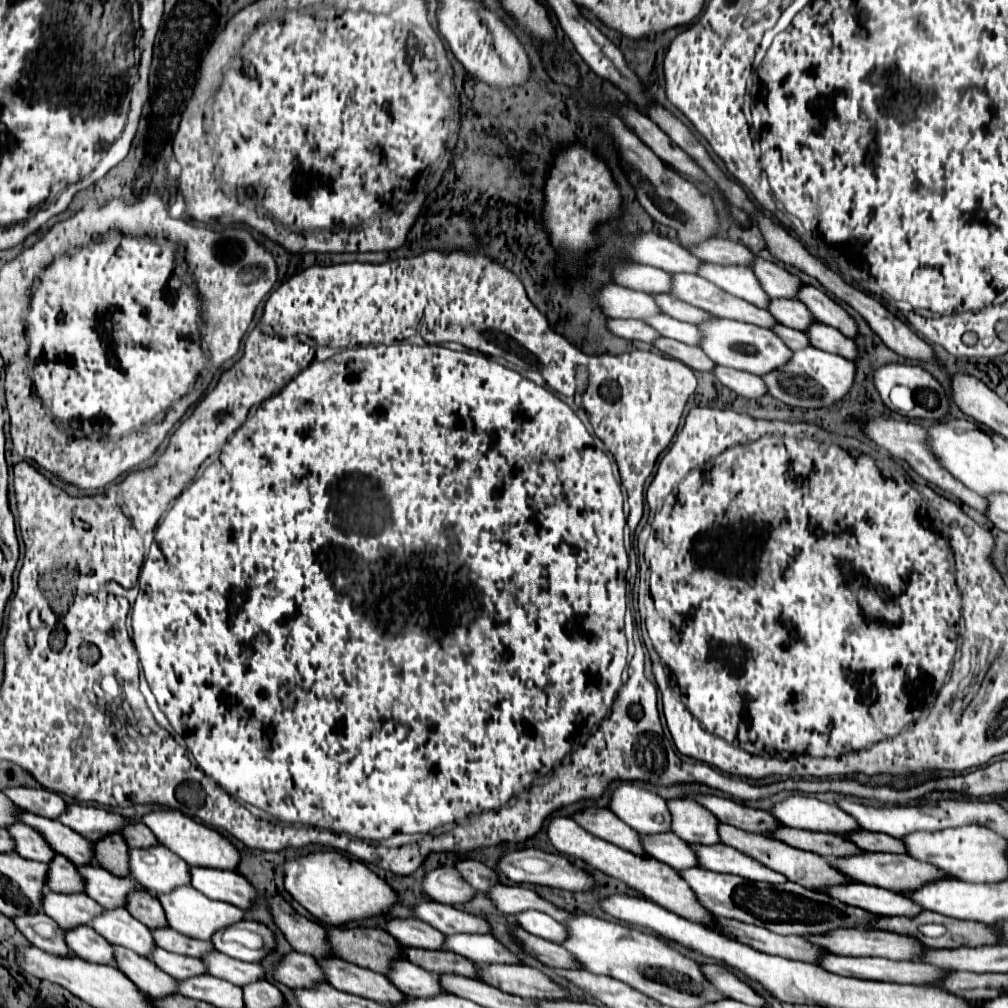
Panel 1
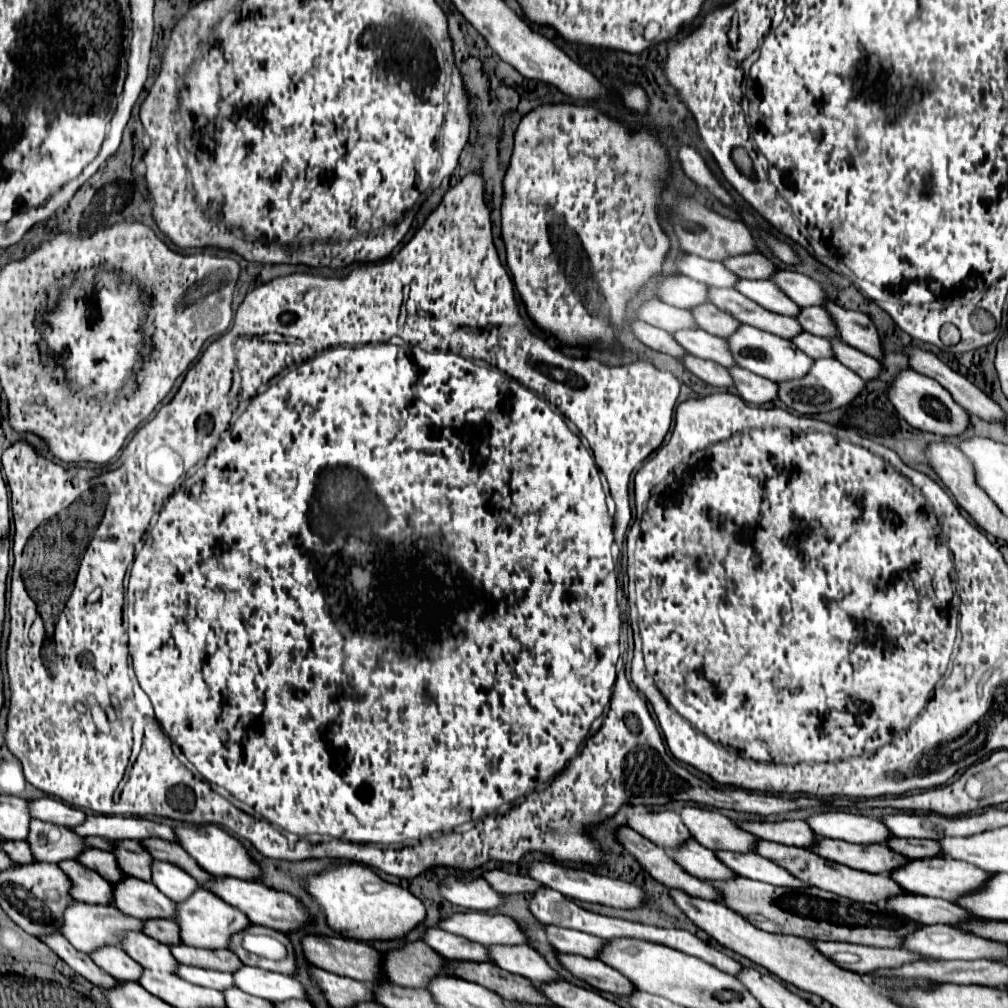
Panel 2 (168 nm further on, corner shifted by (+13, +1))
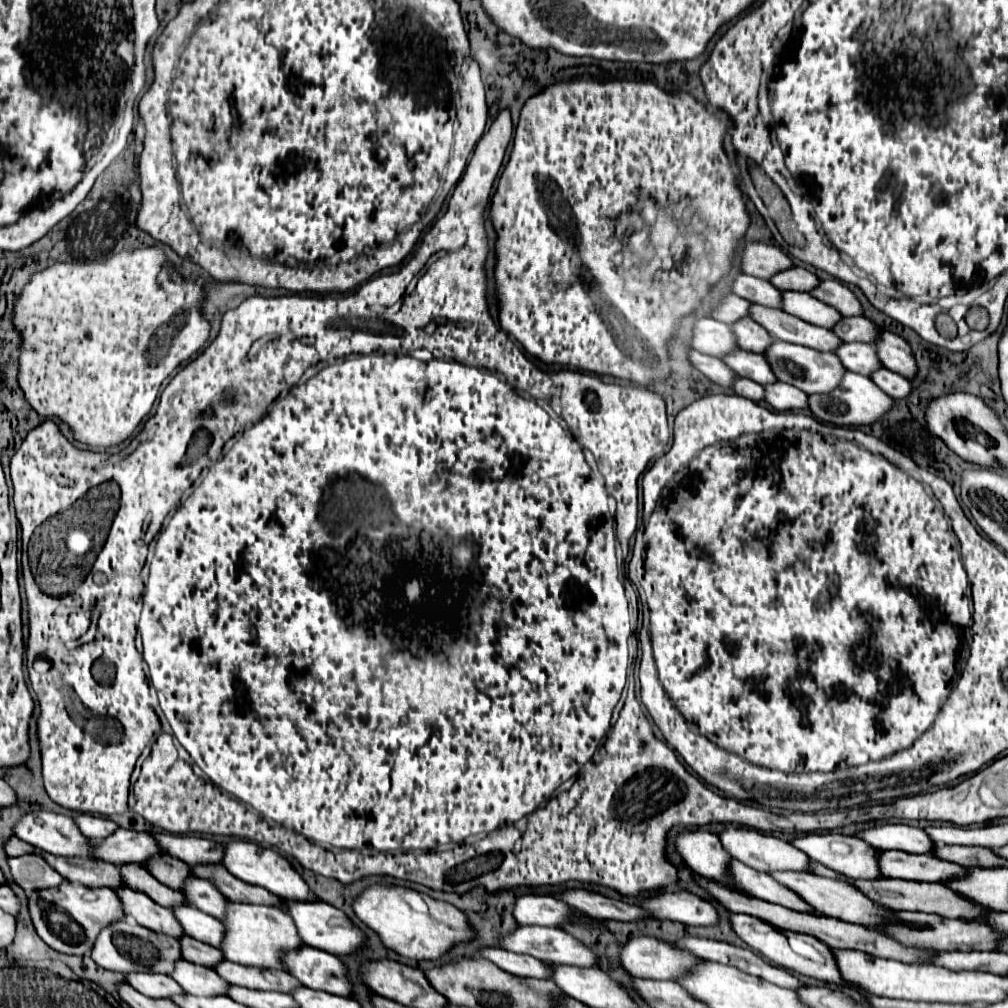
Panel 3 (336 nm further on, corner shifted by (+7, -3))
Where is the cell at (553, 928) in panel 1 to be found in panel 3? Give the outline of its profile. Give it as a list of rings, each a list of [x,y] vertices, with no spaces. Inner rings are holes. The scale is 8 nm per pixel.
[[[639,936],[629,938],[619,950],[619,966],[625,968],[631,976],[669,980],[687,972],[697,956],[677,950],[657,938]]]

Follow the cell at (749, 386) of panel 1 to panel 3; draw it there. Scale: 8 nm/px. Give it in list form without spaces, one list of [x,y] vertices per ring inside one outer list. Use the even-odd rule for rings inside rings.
[[[785,382],[765,384],[765,402],[775,410],[803,410],[807,408],[807,394]]]

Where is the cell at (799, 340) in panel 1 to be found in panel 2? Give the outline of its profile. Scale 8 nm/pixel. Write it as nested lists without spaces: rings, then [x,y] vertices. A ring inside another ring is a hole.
[[[803,332],[799,334],[795,340],[793,340],[799,350],[805,350],[811,358],[833,358],[833,348],[831,348],[831,340],[829,338],[817,338],[809,332]]]

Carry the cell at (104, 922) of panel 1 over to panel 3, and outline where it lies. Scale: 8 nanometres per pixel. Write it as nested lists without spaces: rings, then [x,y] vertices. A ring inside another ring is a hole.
[[[177,960],[173,964],[171,978],[181,984],[181,988],[189,994],[197,996],[225,996],[227,982],[221,980],[211,968],[187,962],[187,960]]]

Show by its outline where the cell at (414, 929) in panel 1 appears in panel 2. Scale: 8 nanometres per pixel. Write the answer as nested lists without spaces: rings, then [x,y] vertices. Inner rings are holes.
[[[429,928],[423,936],[425,944],[429,944],[433,950],[441,952],[449,960],[461,960],[461,962],[489,962],[487,946],[471,942],[463,936],[451,934],[441,928]]]

